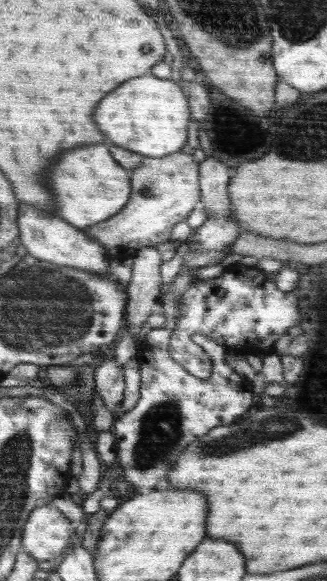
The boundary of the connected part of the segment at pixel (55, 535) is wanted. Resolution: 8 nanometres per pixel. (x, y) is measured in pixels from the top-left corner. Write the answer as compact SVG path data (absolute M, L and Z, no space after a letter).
M52 504L35 509L23 529L23 546L34 559L47 561L63 555L75 538L76 524Z

